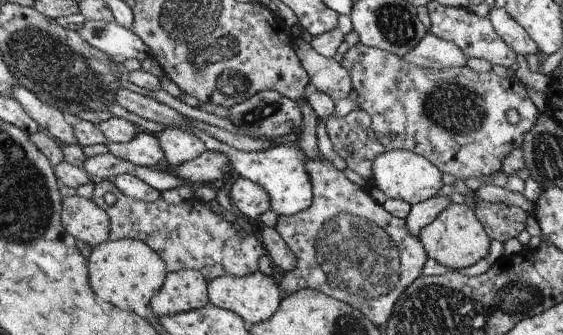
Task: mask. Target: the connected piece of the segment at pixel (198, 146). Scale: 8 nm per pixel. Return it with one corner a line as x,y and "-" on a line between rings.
168,128
159,132
158,139
165,154
165,163
170,167
178,167
207,151
202,139
186,130

